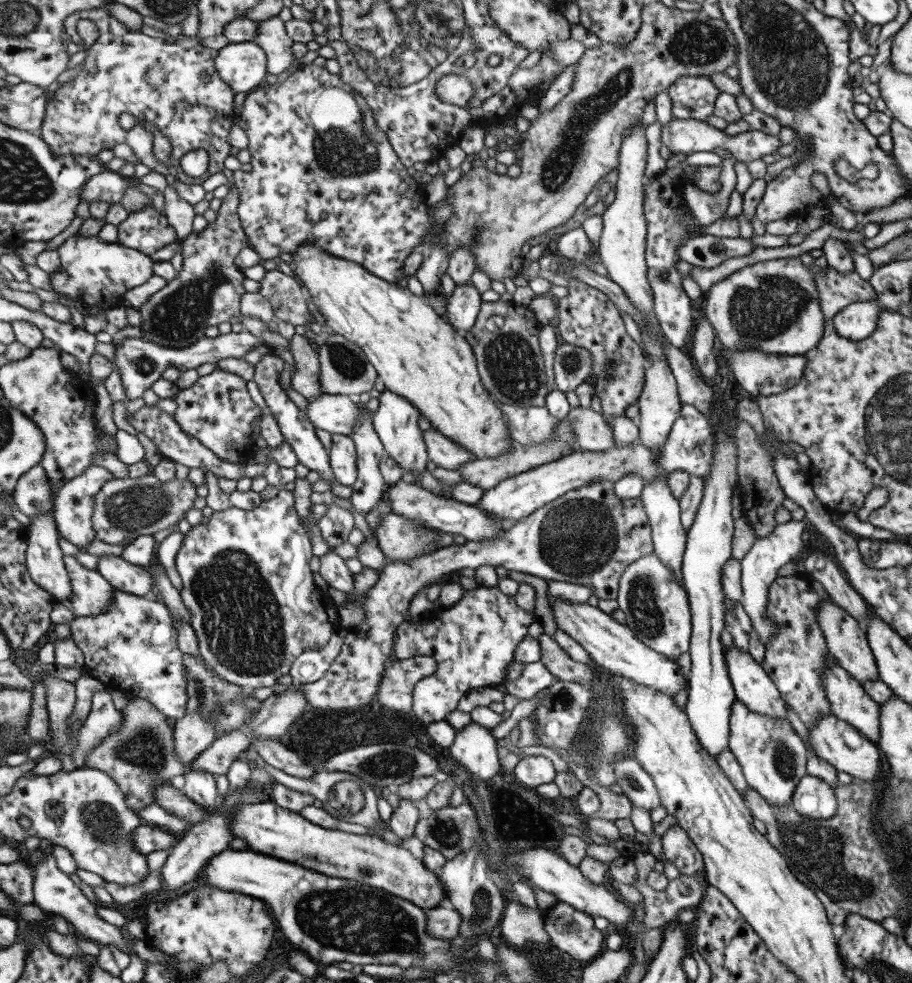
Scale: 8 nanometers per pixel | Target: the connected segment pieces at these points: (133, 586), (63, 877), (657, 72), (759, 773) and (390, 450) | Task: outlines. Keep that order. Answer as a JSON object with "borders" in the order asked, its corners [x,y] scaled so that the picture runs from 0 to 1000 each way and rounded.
{"borders":[[[[113,565],[109,569],[109,576],[107,576],[107,581],[125,596],[126,599],[130,599],[133,601],[139,601],[148,605],[154,605],[155,607],[166,602],[166,583],[163,583],[161,579],[162,576],[152,576],[144,574],[139,569],[135,568],[133,565],[130,566]]],[[[53,868],[45,877],[41,877],[37,881],[38,897],[36,897],[37,918],[54,930],[66,931],[76,937],[84,947],[84,950],[101,956],[105,960],[114,962],[126,962],[129,966],[137,970],[143,970],[141,962],[135,954],[133,946],[120,938],[115,938],[109,930],[106,930],[106,920],[99,918],[98,914],[89,907],[87,902],[82,901],[82,897],[76,893],[76,889],[65,885],[60,871]]],[[[723,2],[704,6],[702,26],[694,36],[694,42],[685,48],[674,48],[661,42],[657,48],[643,50],[633,63],[624,94],[606,110],[593,114],[581,124],[570,146],[570,176],[560,181],[532,172],[531,168],[519,170],[505,176],[501,184],[490,190],[489,200],[495,220],[482,238],[482,248],[490,260],[504,250],[511,250],[520,242],[519,234],[525,234],[522,247],[518,250],[521,261],[520,273],[535,279],[537,285],[549,286],[569,278],[569,254],[581,242],[615,230],[626,222],[633,210],[650,193],[657,181],[678,170],[681,134],[703,122],[707,104],[721,102],[720,95],[729,93],[745,78],[771,78],[783,73],[792,73],[798,67],[807,67],[808,44],[792,19],[776,18],[771,12],[750,12],[736,9]]],[[[804,711],[799,728],[798,762],[807,771],[819,800],[823,801],[841,818],[849,821],[865,820],[866,810],[874,795],[883,788],[885,765],[878,751],[863,731],[849,731],[822,723],[810,711]]],[[[421,396],[414,404],[414,409],[413,416],[407,421],[407,428],[421,461],[431,467],[441,482],[453,482],[453,485],[457,485],[457,482],[467,478],[468,466],[462,437],[457,434],[461,419],[443,405]]]]}

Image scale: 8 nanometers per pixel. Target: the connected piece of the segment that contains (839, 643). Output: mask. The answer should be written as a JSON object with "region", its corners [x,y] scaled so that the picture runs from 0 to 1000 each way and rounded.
{"region":[[[907,607],[907,610],[902,610],[895,621],[894,632],[900,640],[908,664],[924,682],[928,682],[942,696],[963,690],[959,670],[950,652],[950,644],[935,628],[932,628],[924,620],[920,620],[920,616],[916,616],[913,610]]]}

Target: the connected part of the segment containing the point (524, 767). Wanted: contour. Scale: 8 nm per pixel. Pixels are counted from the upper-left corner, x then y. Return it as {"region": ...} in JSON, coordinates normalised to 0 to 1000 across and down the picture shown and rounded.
{"region":[[[577,769],[570,772],[561,783],[561,792],[577,801],[588,801],[606,795],[609,784],[604,774],[595,769]]]}

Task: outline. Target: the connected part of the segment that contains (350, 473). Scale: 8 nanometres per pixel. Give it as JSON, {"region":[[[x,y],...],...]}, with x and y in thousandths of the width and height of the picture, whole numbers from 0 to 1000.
{"region":[[[363,442],[359,456],[364,480],[370,491],[385,495],[393,485],[391,463],[384,444]]]}

